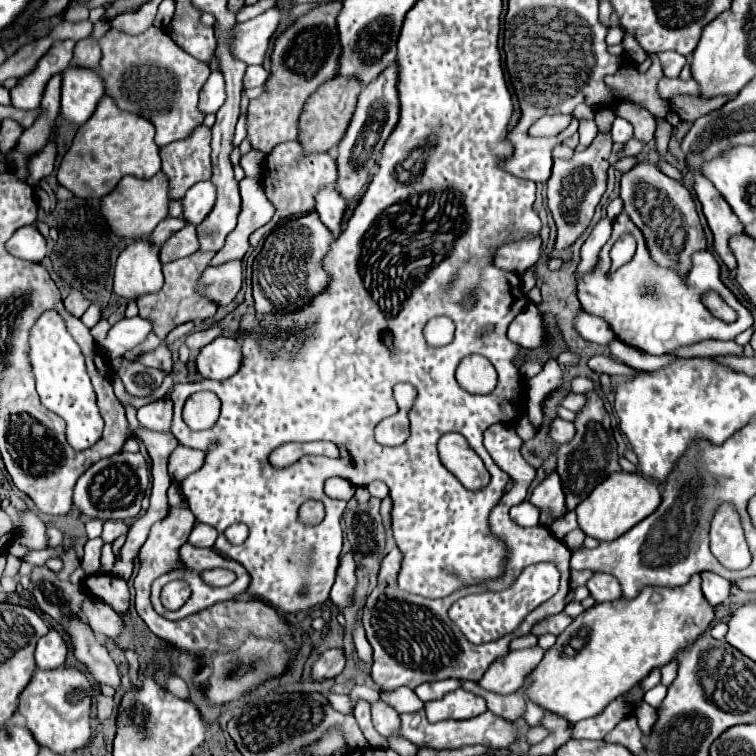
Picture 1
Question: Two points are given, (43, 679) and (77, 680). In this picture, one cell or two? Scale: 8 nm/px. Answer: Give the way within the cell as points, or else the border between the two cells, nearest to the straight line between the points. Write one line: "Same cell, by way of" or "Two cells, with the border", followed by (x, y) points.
Same cell, by way of (47, 674)

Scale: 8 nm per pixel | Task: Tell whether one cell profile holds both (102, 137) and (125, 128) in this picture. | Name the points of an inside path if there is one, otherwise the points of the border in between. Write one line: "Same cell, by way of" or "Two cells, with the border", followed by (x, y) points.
Same cell, by way of (102, 136)

